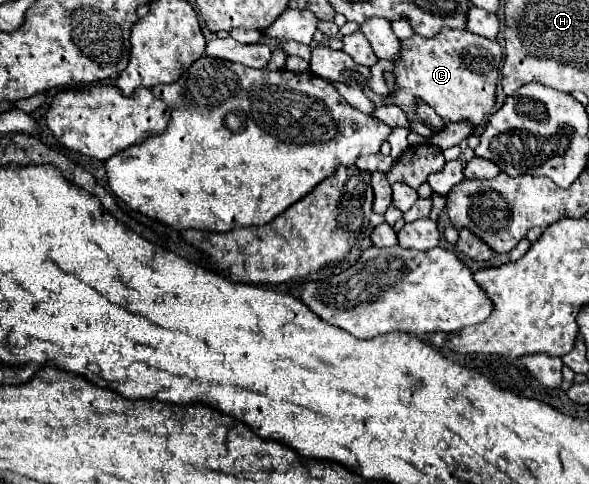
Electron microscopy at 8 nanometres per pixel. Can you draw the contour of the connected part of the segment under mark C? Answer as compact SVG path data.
M444 28L434 38L414 34L402 40L402 58L396 62L398 92L388 98L390 104L398 104L404 112L414 108L414 96L430 104L436 114L446 122L468 120L474 126L484 122L484 116L494 108L496 82L502 64L502 48L496 40L476 36L468 30Z

